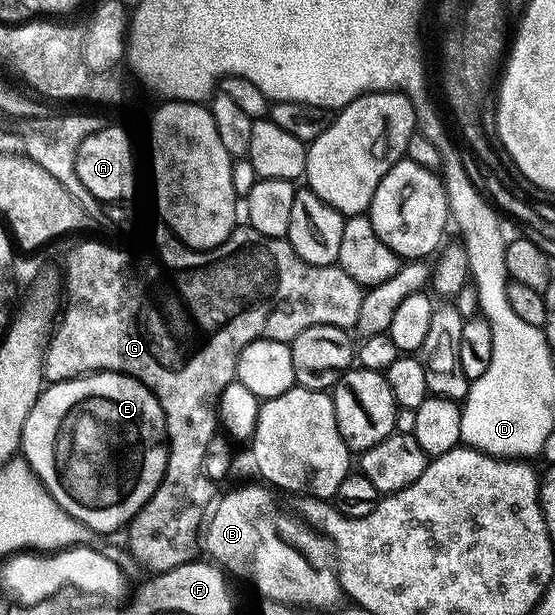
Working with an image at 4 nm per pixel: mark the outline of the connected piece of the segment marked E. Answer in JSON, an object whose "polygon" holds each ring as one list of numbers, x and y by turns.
{"polygon":[[95,371,89,375,80,375,76,379,65,379,59,383,49,384,32,405,28,417,24,421,22,430,21,458,34,471,36,477,45,485,46,491,77,523,83,523,91,533,98,531,118,531,129,524,141,507,152,497,152,493,160,485,162,474,166,468,166,444,164,442,164,413,160,409,160,401,141,383,131,375,121,375,118,371]]}

